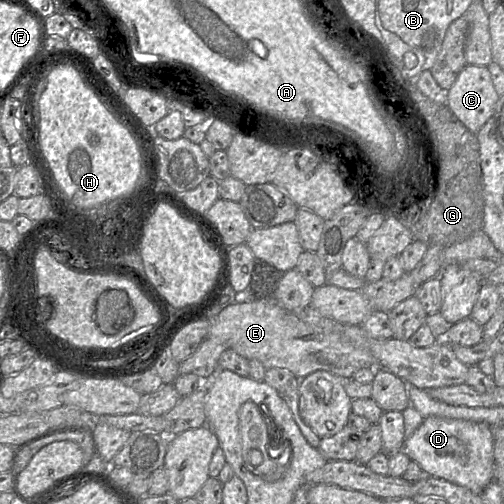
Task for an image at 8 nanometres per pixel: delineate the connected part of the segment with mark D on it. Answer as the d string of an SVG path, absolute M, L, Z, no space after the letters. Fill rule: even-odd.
M431 416L424 418L419 428L406 439L401 451L405 452L411 460L417 462L425 475L466 487L473 493L480 495L494 480L493 442L491 426L485 422Z

